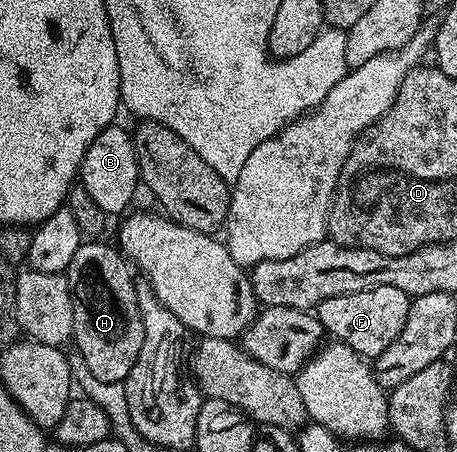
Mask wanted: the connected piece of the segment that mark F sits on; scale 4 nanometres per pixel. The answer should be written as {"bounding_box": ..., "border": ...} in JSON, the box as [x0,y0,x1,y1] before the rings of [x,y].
{"bounding_box":[315,286,410,358],"border":[[[375,286],[346,296],[327,298],[315,309],[317,321],[334,341],[345,344],[364,358],[376,358],[399,338],[409,317],[410,296],[395,286]]]}

